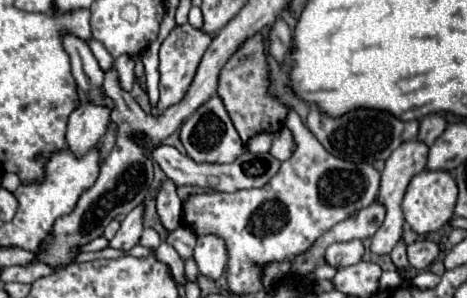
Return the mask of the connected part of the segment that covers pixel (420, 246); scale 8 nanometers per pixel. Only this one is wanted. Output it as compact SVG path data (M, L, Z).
M422 239L408 245L408 261L414 269L428 269L438 259L438 255L440 255L440 249L438 249L438 243L434 241Z

